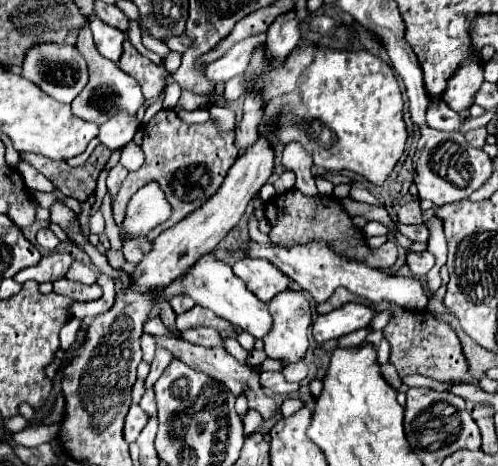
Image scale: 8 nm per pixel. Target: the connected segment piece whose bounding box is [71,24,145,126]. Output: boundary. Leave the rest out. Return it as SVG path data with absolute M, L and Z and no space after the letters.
M85 24L81 28L81 34L79 34L79 40L77 40L77 50L81 52L81 56L85 58L87 62L87 70L89 70L89 82L87 86L81 90L81 94L71 102L71 110L77 118L83 118L87 122L93 122L97 126L105 124L109 118L117 116L119 112L127 112L131 116L137 114L137 110L143 106L145 98L141 94L141 86L137 84L135 78L131 78L129 74L125 74L117 62L111 62L107 58L103 58L97 48L95 48L95 42L93 42L93 36L91 36L91 30L89 26Z

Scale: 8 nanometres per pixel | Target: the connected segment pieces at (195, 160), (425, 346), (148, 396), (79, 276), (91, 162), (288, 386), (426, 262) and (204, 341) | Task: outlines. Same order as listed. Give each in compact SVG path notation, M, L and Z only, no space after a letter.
M161 110L157 112L151 122L143 128L143 152L145 162L137 172L129 172L125 182L121 184L115 202L113 202L113 218L117 224L123 222L125 206L129 198L147 182L155 180L163 188L169 204L173 206L173 216L153 234L149 234L149 240L157 238L165 228L181 222L185 216L189 216L193 210L201 208L223 184L229 168L239 158L239 150L233 146L233 132L219 132L211 120L205 124L185 124L175 110Z
M373 306L373 310L375 312L381 312L381 310L393 312L393 320L383 328L383 332L391 344L389 362L397 368L401 378L409 376L409 374L421 374L421 376L441 380L441 382L447 382L447 380L475 382L467 374L467 362L461 352L459 338L447 324L437 322L431 314L425 314L425 312L417 314L411 310L401 310L399 306Z
M147 390L139 402L139 406L149 414L149 416L155 416L157 414L157 406L155 406L155 392L153 390Z
M73 262L73 266L69 268L67 278L83 282L83 284L93 284L97 280L97 274L95 274L95 270L91 266L85 266L81 262Z
M99 144L89 160L79 166L71 168L67 162L49 162L49 158L43 158L39 154L21 154L23 160L29 160L43 176L47 176L65 196L73 196L79 202L87 200L87 196L95 190L97 176L111 156L111 150L103 144Z
M261 372L259 382L263 388L269 388L275 394L293 394L299 390L299 384L287 382L281 372Z
M407 252L407 266L413 276L425 276L435 266L435 256L431 252Z
M187 330L185 334L181 334L181 338L191 342L191 344L205 346L205 348L223 346L223 338L219 336L217 330Z

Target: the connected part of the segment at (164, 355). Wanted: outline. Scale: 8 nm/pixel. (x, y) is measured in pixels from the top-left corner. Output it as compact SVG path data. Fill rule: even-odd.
M157 348L155 360L153 360L153 364L151 364L151 372L149 372L147 380L145 380L145 386L147 386L147 388L153 388L153 386L155 386L157 378L159 378L159 376L163 374L163 370L165 370L165 368L171 364L171 360L173 360L173 356L171 356L167 350Z

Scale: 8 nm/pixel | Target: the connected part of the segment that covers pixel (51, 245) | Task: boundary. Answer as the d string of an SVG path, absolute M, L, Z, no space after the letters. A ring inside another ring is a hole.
M41 228L41 230L37 232L37 242L39 242L39 246L45 248L45 250L55 250L57 244L59 244L59 238L57 238L49 228Z

